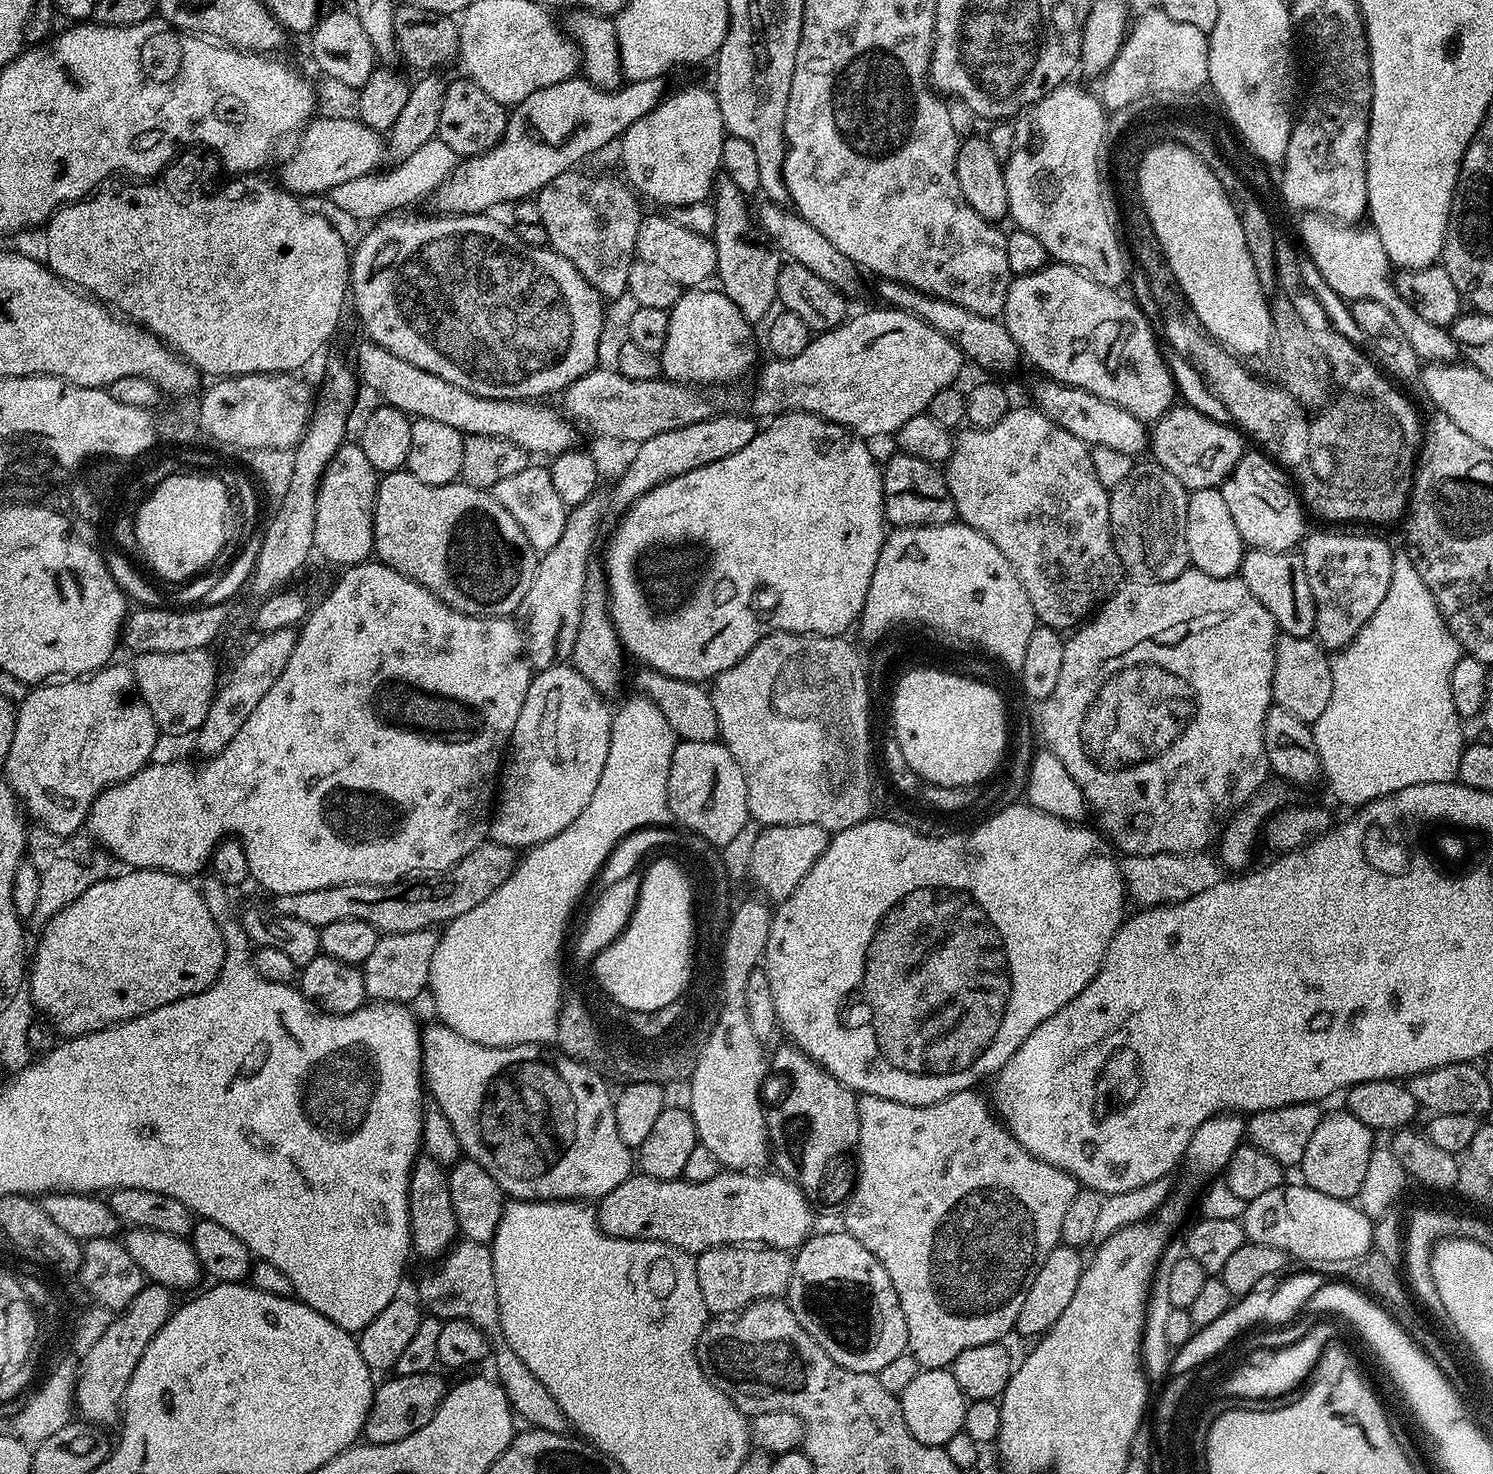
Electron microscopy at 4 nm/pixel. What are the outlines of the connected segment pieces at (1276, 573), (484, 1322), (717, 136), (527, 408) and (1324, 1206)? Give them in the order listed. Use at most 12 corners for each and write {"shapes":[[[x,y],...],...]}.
{"shapes":[[[1248,548],[1239,577],[1285,636],[1316,631],[1303,555]],[[453,1243],[420,1284],[441,1321],[503,1337],[491,1247]],[[711,87],[620,137],[623,175],[668,210],[708,200],[725,135]],[[363,342],[359,383],[412,418],[551,458],[578,429],[544,402],[482,398]],[[1303,1182],[1246,1204],[1245,1237],[1285,1257],[1346,1262],[1373,1251],[1355,1203]]]}

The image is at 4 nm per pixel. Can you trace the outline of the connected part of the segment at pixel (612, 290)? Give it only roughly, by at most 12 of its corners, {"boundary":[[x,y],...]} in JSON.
{"boundary":[[558,174],[534,199],[552,251],[611,302],[641,201],[619,175]]}

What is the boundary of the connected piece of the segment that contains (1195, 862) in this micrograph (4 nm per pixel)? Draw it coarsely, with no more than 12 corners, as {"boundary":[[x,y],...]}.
{"boundary":[[1215,855],[1124,856],[1126,896],[1177,904],[1222,879]]}

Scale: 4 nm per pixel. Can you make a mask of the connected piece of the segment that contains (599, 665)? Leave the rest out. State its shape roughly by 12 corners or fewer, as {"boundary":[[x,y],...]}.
{"boundary":[[588,573],[570,663],[601,694],[624,680],[626,653],[606,580]]}

